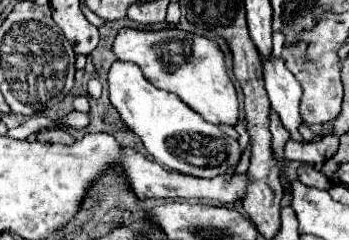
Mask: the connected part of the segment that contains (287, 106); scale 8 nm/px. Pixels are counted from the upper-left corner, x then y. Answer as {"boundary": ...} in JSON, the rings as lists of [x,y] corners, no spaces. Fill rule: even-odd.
{"boundary":[[[266,57],[262,61],[262,67],[264,67],[264,81],[272,103],[272,111],[280,117],[290,137],[298,141],[300,139],[298,127],[302,125],[302,115],[300,115],[302,87],[296,81],[296,77],[286,69],[282,59]]]}

